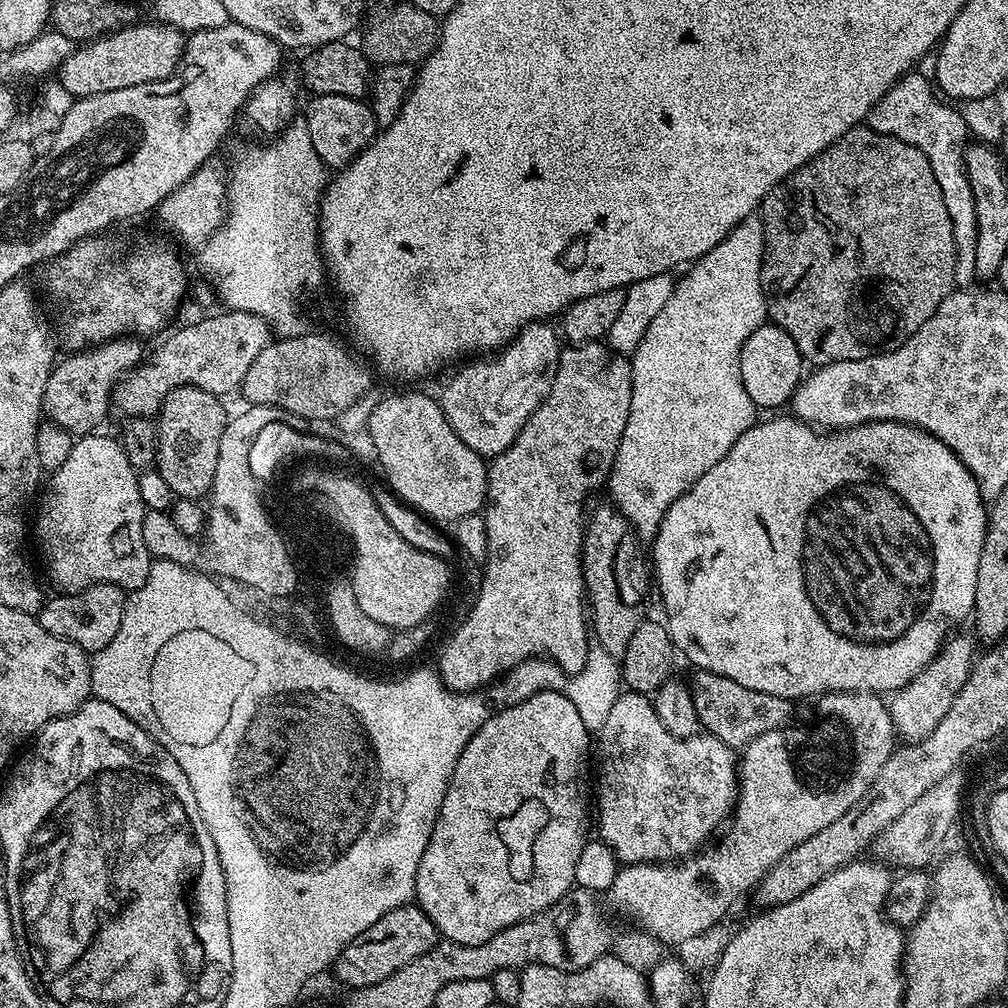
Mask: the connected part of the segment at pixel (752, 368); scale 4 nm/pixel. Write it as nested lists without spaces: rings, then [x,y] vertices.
[[[765,322],[761,328],[754,330],[754,334],[750,334],[750,338],[746,338],[740,351],[740,373],[746,394],[750,394],[757,409],[780,410],[783,409],[780,408],[783,404],[785,407],[791,401],[802,379],[800,364],[802,365],[802,357],[798,346],[794,346],[794,338],[790,338],[786,330],[774,323]]]

